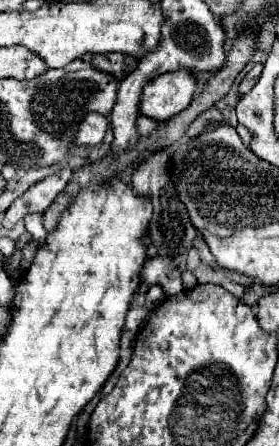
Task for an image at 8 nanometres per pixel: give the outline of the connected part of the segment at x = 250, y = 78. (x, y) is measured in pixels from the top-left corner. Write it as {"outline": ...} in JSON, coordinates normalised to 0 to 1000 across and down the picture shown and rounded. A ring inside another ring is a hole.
{"outline":[[[914,143],[914,148],[878,166],[878,175],[871,175],[864,188],[857,188],[857,215],[885,211],[885,206],[921,188],[921,175],[935,170],[935,157],[943,157],[943,143]]]}

